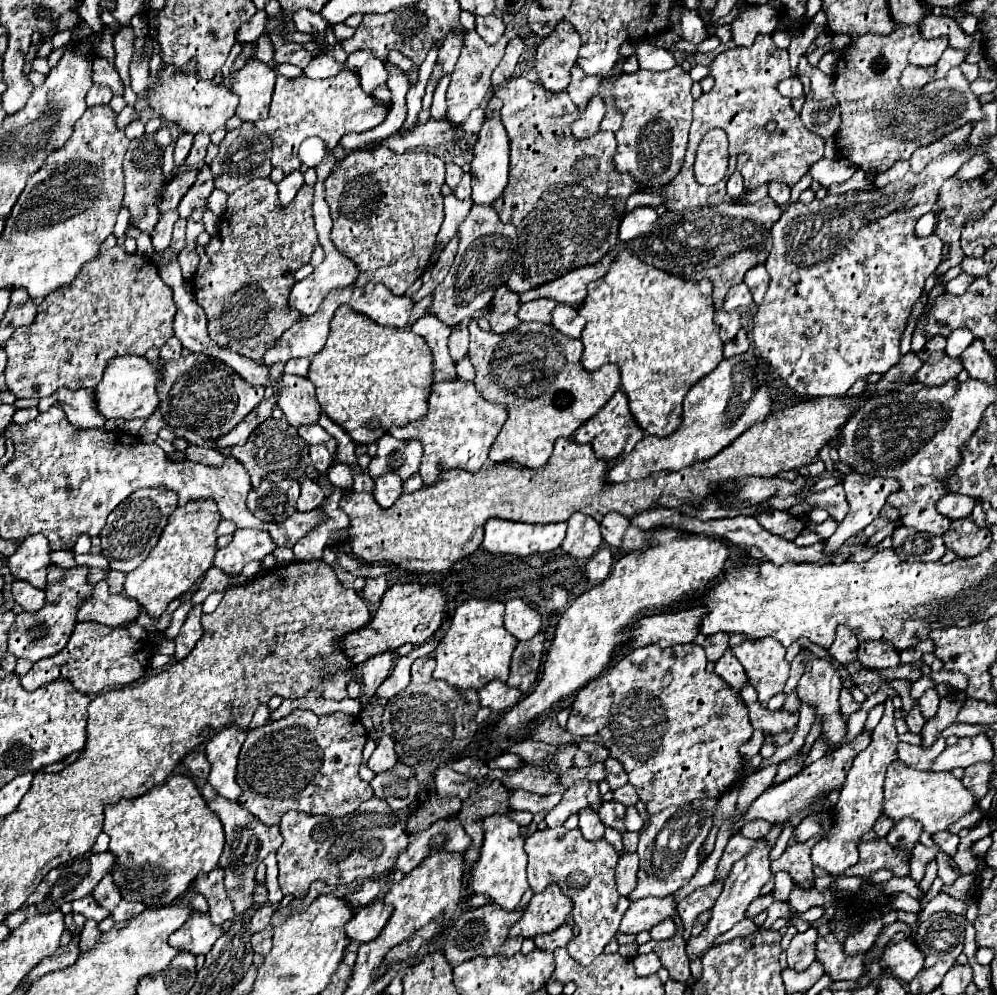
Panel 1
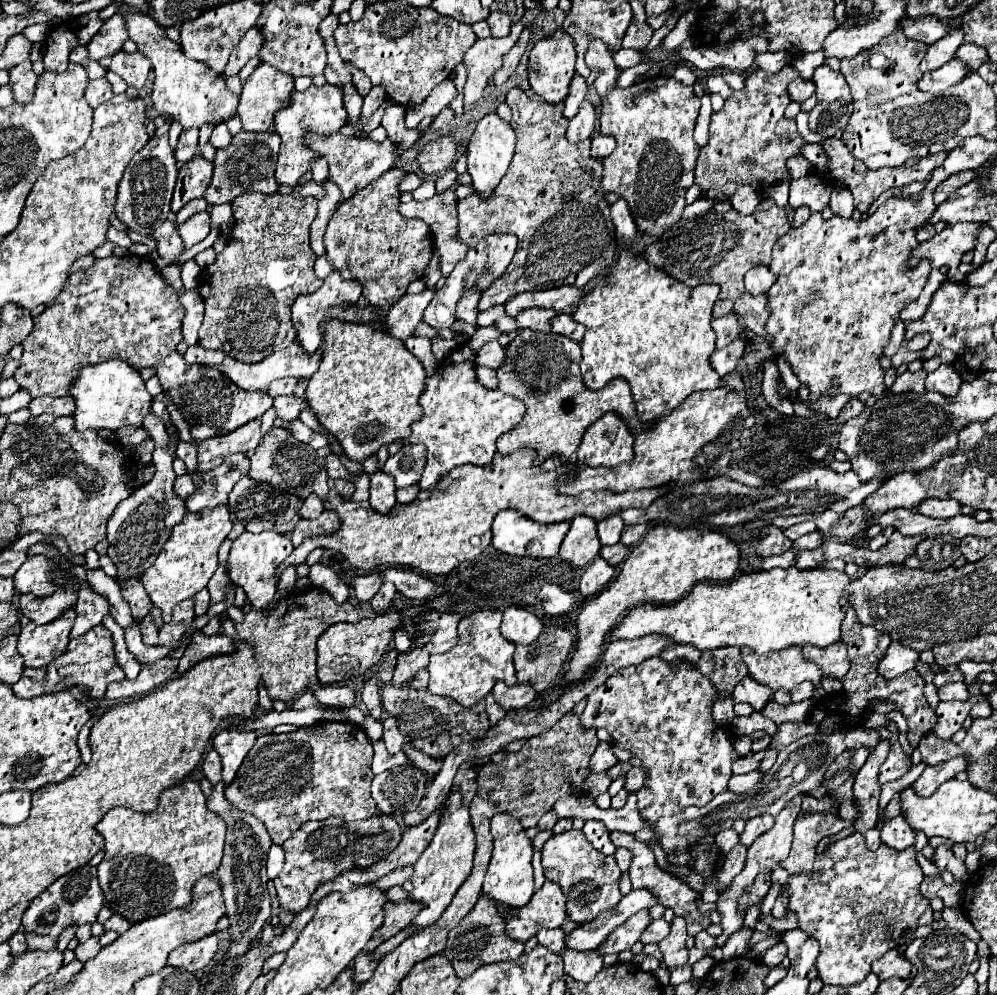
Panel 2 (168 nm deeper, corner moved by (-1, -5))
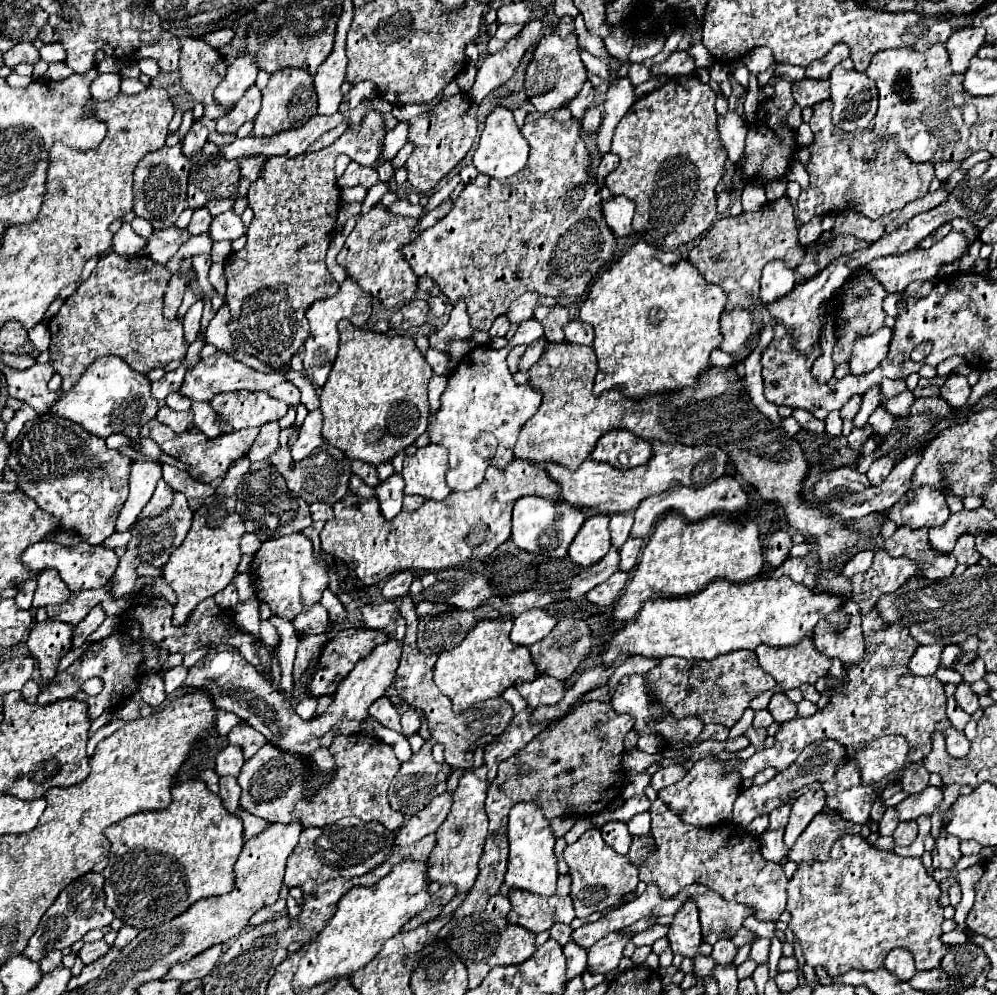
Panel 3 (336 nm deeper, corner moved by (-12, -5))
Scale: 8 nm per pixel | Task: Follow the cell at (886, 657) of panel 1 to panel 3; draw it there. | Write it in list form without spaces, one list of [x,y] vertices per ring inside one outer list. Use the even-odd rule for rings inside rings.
[[[945,644],[933,646],[919,646],[909,662],[909,670],[915,676],[933,676],[941,668],[941,652]]]

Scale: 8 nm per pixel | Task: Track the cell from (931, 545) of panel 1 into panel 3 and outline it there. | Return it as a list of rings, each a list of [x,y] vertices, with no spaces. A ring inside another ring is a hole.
[[[963,536],[959,542],[957,542],[957,546],[955,546],[955,550],[951,552],[961,564],[977,564],[979,560],[981,560],[981,554],[975,550],[975,538],[973,536]]]

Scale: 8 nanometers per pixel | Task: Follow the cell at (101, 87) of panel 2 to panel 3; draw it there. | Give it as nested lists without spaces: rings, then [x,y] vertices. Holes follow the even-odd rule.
[[[99,74],[91,84],[91,96],[95,100],[109,100],[119,94],[119,74]]]

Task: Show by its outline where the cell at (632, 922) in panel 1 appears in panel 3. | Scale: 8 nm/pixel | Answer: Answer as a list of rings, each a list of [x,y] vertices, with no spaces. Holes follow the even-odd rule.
[[[621,932],[605,936],[597,946],[589,948],[587,954],[587,970],[591,974],[607,974],[619,966],[619,960],[623,958],[623,948],[629,942],[629,936],[623,936]]]

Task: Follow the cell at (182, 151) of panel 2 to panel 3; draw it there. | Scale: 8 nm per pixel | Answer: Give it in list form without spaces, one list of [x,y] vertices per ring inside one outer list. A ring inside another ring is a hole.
[[[199,118],[193,122],[191,130],[185,134],[185,138],[181,140],[181,150],[187,158],[193,158],[199,154],[201,146],[207,142],[207,136],[215,130],[215,122],[209,118]]]

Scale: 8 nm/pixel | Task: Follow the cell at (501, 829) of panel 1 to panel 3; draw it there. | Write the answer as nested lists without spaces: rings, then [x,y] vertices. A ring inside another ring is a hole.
[[[519,802],[509,812],[509,868],[503,882],[503,894],[511,888],[529,890],[539,896],[549,896],[557,890],[557,858],[555,858],[555,834],[543,810],[535,802]]]

